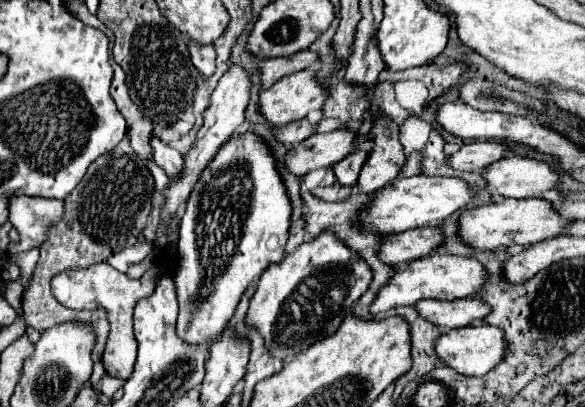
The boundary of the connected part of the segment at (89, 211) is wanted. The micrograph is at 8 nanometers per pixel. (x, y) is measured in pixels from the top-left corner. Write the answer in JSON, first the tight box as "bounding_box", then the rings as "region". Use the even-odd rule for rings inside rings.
{"bounding_box":[24,135,154,361],"region":[[[128,135],[120,141],[120,145],[116,145],[116,149],[112,149],[112,153],[106,153],[88,167],[88,173],[80,181],[80,185],[76,185],[76,189],[66,197],[66,213],[62,221],[50,229],[48,241],[40,247],[36,271],[32,275],[28,291],[24,293],[24,313],[30,327],[44,331],[62,321],[90,321],[96,329],[94,361],[102,357],[110,331],[108,313],[104,313],[104,309],[76,311],[60,305],[50,291],[50,283],[56,273],[68,269],[86,269],[94,263],[102,263],[112,253],[120,253],[122,249],[134,245],[148,223],[148,215],[152,209],[152,193],[154,177],[146,173],[144,161],[136,159]]]}

